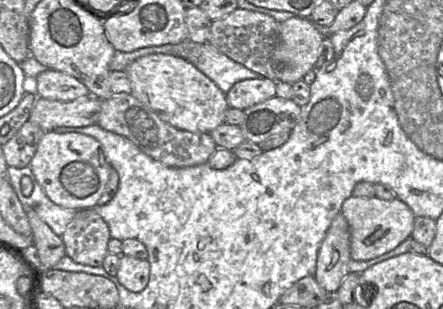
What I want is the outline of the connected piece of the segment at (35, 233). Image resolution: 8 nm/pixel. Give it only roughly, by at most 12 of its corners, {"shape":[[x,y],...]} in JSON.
{"shape":[[27,210],[42,269],[65,255],[62,237]]}

